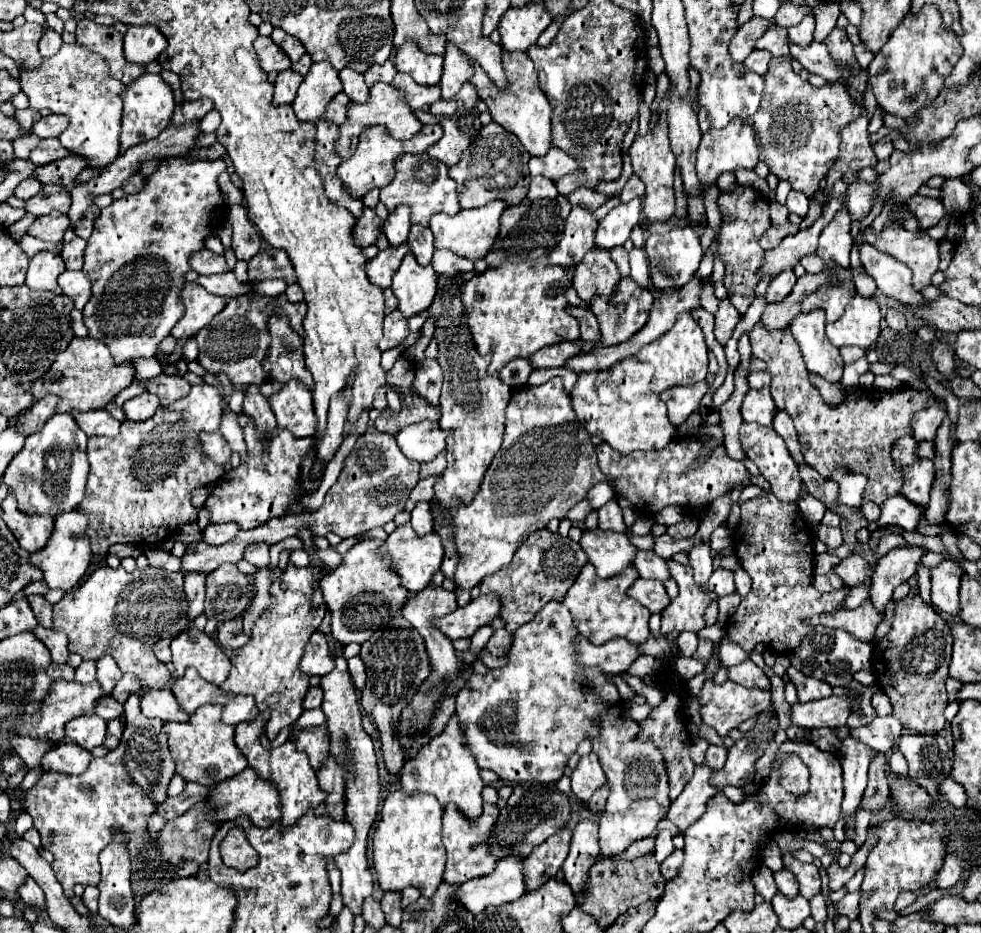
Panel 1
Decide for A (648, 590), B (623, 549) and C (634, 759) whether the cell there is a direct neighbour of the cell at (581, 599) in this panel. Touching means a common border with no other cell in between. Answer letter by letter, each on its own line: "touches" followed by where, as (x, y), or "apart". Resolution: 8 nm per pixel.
A: touches (635, 598)
B: touches (610, 576)
C: touches (571, 616)

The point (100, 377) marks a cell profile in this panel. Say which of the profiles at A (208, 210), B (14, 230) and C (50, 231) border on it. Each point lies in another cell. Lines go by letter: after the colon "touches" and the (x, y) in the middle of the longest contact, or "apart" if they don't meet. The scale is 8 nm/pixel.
A: touches (108, 349)
B: apart
C: apart

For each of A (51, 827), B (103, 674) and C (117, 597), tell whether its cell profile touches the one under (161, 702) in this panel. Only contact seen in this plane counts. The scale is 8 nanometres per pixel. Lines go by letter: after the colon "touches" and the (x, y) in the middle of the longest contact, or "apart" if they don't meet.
A: touches (144, 714)
B: apart
C: touches (154, 688)

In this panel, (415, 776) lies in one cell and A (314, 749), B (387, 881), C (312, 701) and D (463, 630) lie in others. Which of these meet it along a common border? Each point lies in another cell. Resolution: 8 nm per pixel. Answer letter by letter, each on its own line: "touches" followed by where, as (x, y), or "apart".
A: apart
B: touches (422, 792)
C: apart
D: apart

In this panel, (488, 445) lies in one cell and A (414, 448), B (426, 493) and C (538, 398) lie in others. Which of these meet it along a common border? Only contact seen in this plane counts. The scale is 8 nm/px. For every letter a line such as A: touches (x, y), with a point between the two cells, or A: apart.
A: touches (445, 432)
B: touches (433, 488)
C: touches (491, 461)

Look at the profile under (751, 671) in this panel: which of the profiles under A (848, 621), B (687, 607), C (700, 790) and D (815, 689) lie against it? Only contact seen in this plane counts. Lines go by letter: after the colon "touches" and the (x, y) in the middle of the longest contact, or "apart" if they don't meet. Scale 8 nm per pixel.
A: apart
B: apart
C: apart
D: apart

